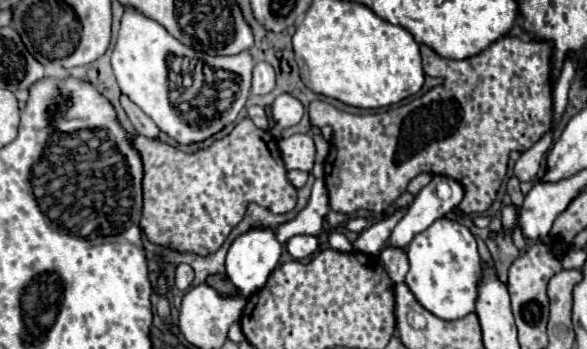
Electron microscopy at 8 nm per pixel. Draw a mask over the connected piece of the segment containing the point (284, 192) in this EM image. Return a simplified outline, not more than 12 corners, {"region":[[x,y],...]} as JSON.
{"region":[[250,118],[184,154],[136,136],[140,228],[208,256],[250,202],[295,208],[272,134]]}

